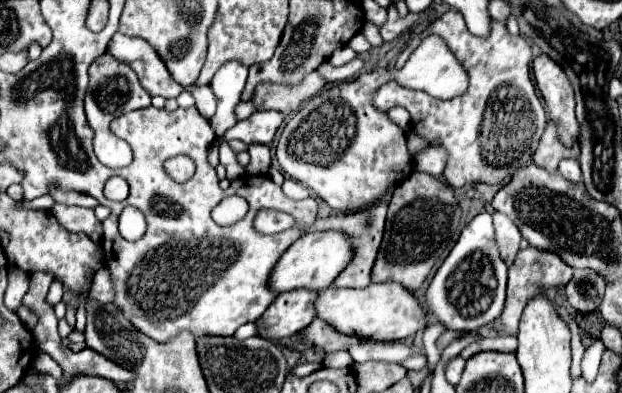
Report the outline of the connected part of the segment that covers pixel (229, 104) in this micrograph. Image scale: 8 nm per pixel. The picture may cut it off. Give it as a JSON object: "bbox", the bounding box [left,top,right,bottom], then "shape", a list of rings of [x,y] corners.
{"bbox":[211,60,247,136],"shape":[[[237,60],[225,62],[213,76],[211,88],[217,96],[217,112],[211,118],[211,126],[217,136],[223,136],[225,130],[235,126],[233,110],[241,102],[241,92],[247,80],[247,66]]]}

